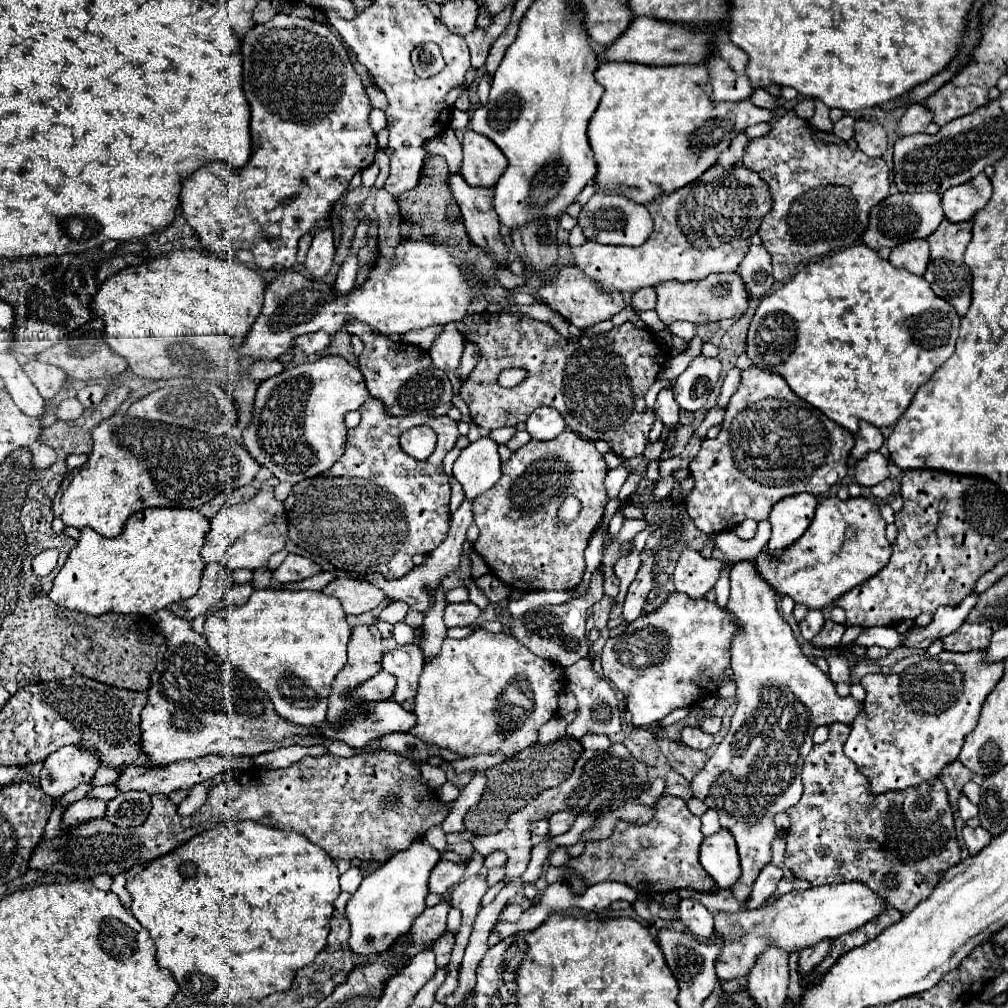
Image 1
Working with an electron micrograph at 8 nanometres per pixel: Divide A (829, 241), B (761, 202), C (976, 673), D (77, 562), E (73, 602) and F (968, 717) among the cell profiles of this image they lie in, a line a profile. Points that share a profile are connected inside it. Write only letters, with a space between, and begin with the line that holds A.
A
B
C F
D E

